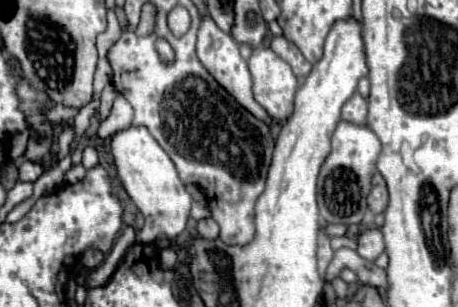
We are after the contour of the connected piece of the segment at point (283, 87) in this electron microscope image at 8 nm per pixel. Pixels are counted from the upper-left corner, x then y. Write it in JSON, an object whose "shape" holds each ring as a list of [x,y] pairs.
{"shape":[[[256,48],[248,58],[254,78],[254,98],[274,120],[290,118],[298,80],[288,62],[270,48]]]}

